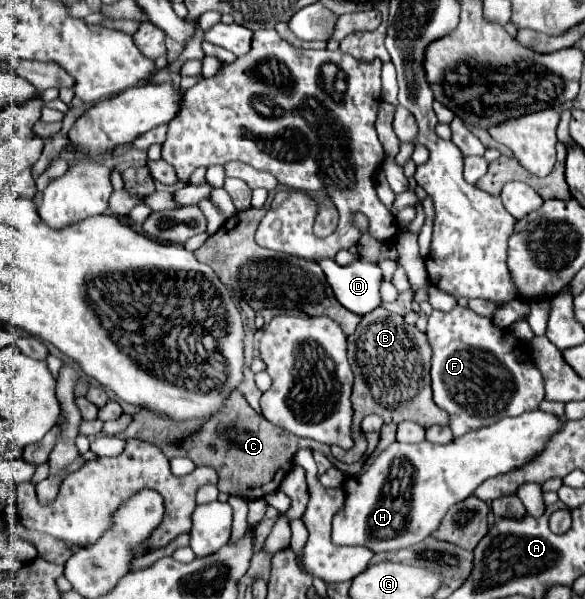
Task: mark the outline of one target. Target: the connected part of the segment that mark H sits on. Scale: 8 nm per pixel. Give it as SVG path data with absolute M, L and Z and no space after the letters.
M537 410L471 430L449 444L433 444L429 440L419 444L393 442L359 474L359 478L351 476L345 480L345 502L333 518L333 544L389 552L425 540L439 526L449 506L469 498L483 480L529 462L545 448L549 436L559 426L561 422L557 416Z

